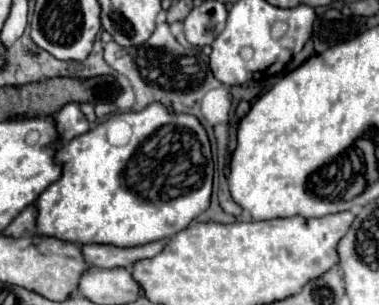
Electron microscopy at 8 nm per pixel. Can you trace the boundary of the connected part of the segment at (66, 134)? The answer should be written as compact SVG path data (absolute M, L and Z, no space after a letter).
M67 103L57 115L57 131L59 131L59 139L63 139L63 143L71 141L73 137L79 137L83 133L89 131L89 121L87 117L81 113L79 103Z

